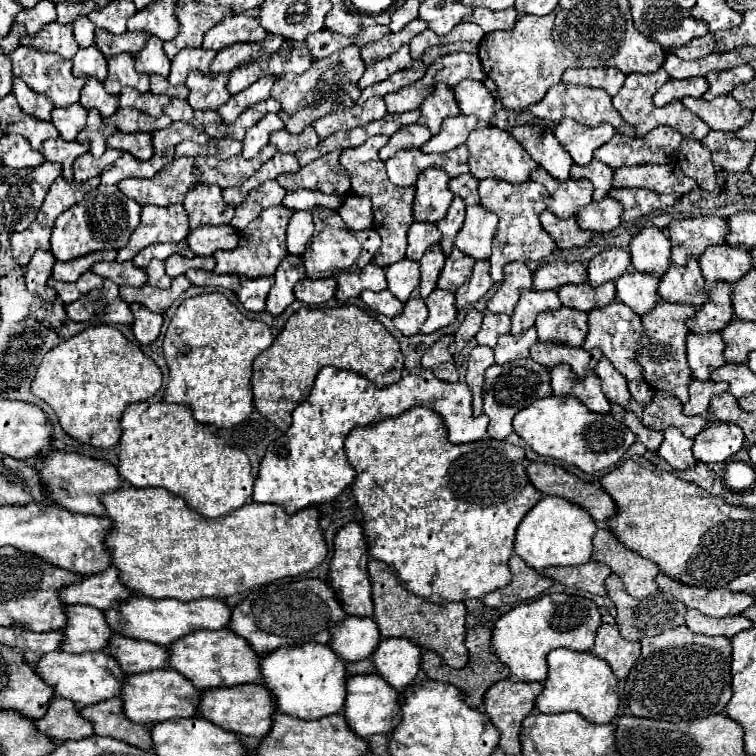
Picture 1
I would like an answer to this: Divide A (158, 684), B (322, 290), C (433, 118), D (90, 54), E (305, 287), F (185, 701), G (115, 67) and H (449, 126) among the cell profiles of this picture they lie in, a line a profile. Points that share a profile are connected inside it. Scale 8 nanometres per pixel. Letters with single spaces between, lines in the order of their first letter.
A F
B E
C
D
G
H

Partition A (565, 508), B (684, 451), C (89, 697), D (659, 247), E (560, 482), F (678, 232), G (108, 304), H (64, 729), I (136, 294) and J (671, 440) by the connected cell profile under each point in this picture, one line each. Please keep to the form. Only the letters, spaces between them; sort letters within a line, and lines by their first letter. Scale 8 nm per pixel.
A
B J
C
D
E
F
G
H
I

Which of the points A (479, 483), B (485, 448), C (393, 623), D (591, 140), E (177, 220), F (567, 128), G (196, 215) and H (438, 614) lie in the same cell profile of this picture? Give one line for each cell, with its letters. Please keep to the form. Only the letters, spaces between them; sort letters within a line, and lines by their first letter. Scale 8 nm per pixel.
A B
C H
D F
E
G

